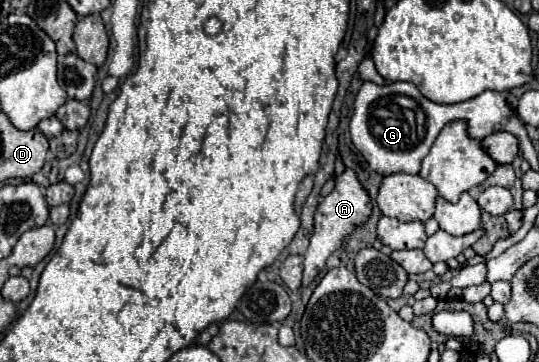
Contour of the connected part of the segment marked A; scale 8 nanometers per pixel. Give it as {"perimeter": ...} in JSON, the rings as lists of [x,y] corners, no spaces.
{"perimeter":[[[345,169],[335,179],[333,191],[327,197],[323,197],[323,201],[317,205],[313,235],[309,239],[309,249],[307,249],[305,259],[303,259],[303,287],[307,287],[319,275],[319,271],[323,269],[329,255],[343,245],[345,237],[349,233],[353,233],[359,225],[363,225],[371,217],[371,207],[373,207],[371,197],[369,197],[367,189],[361,185],[357,173],[353,169]]]}

